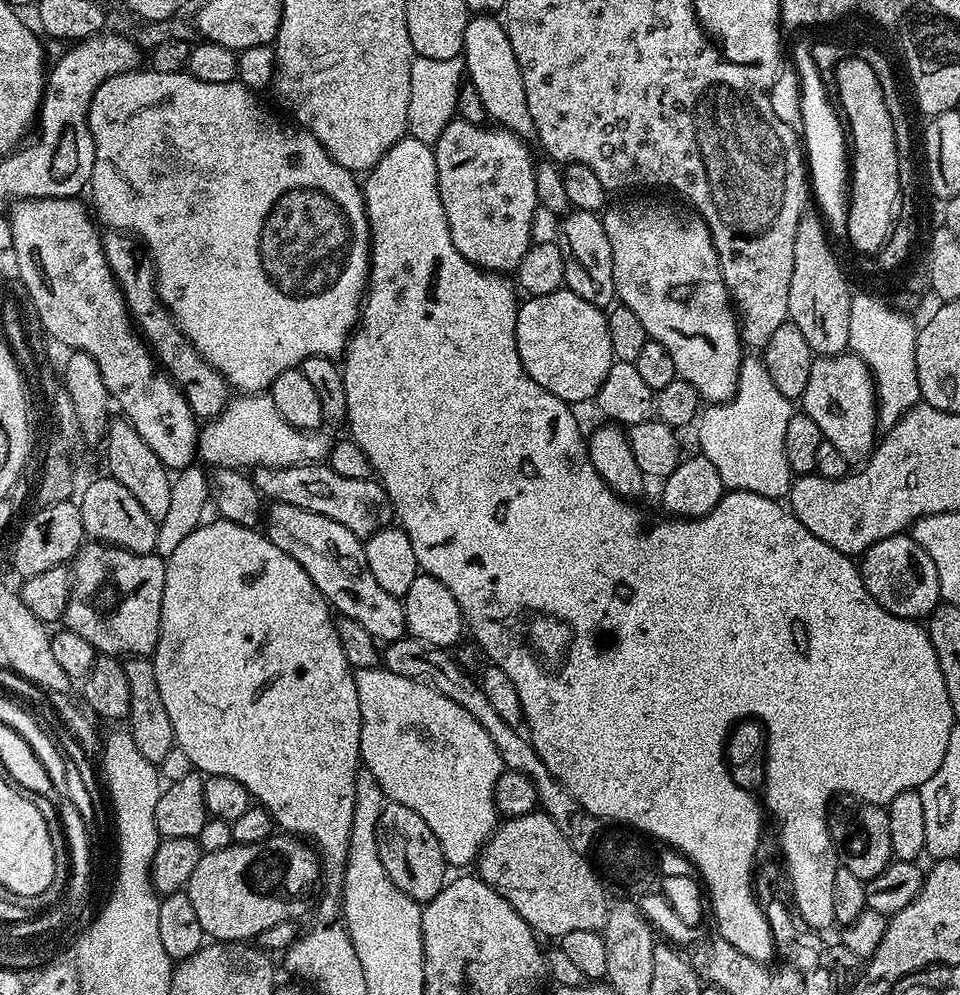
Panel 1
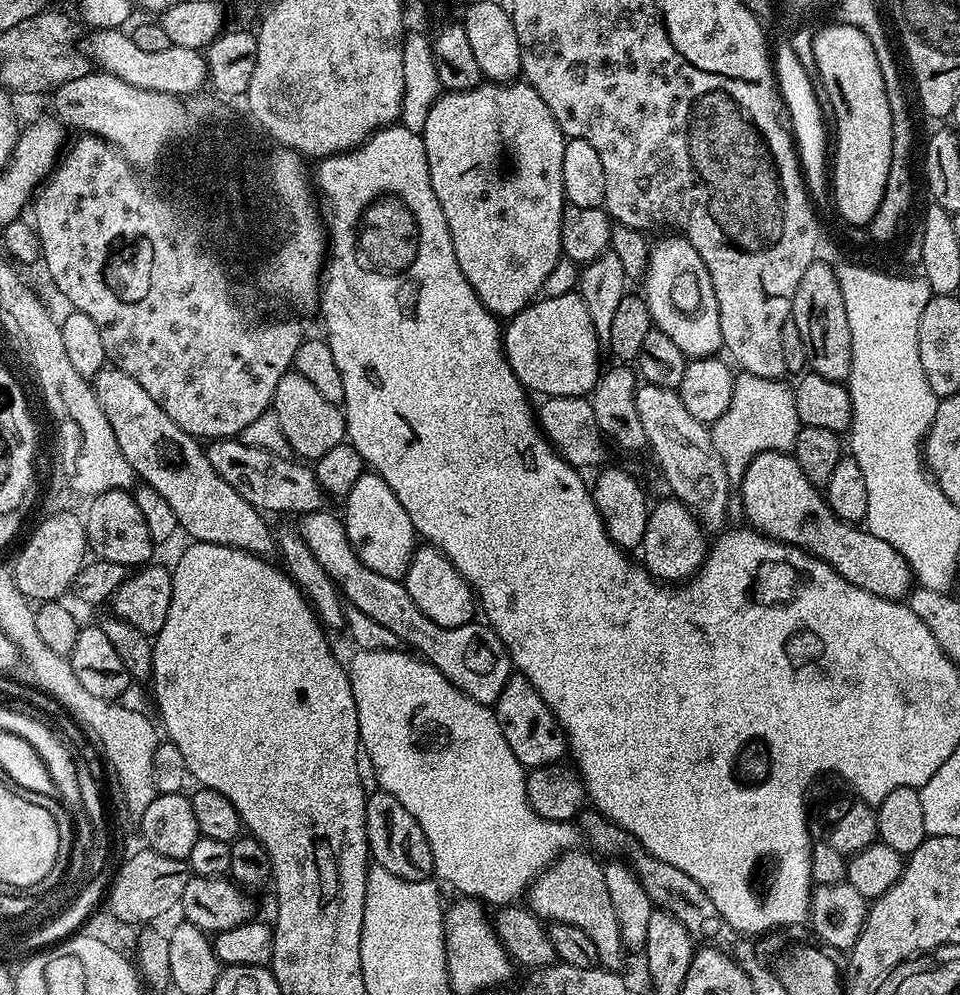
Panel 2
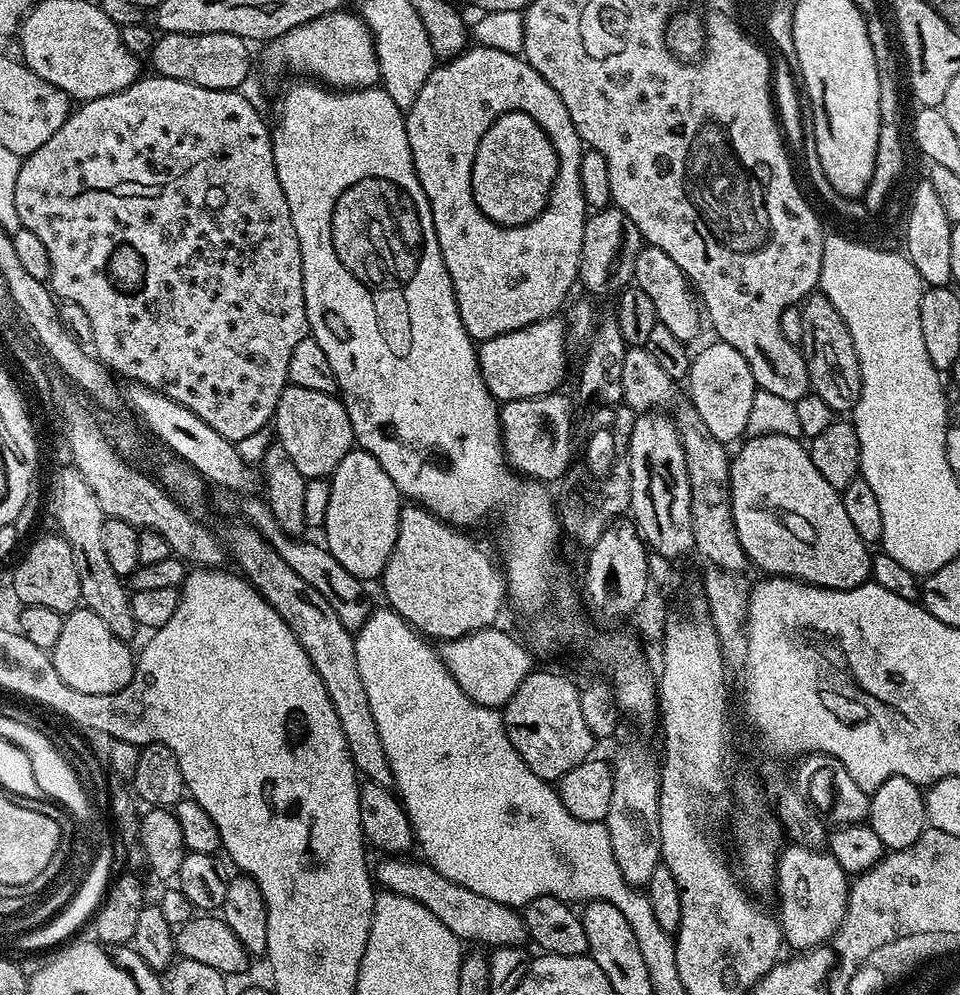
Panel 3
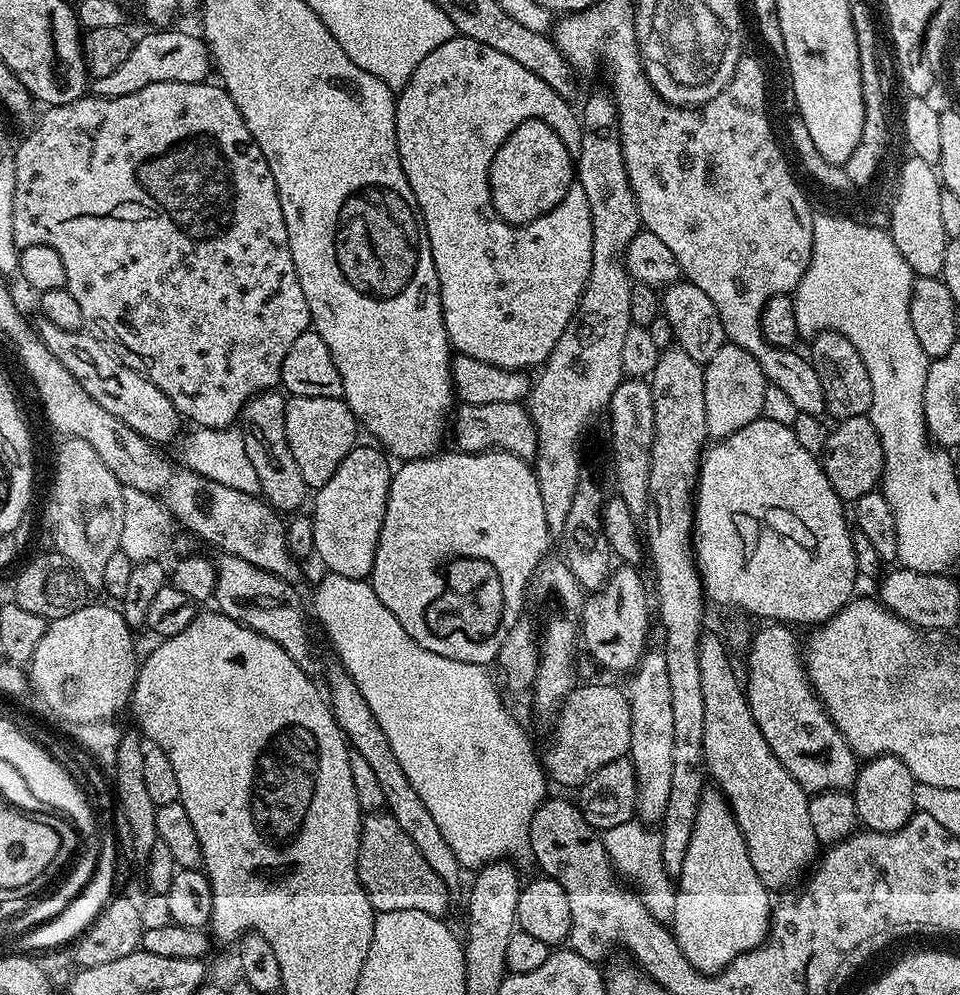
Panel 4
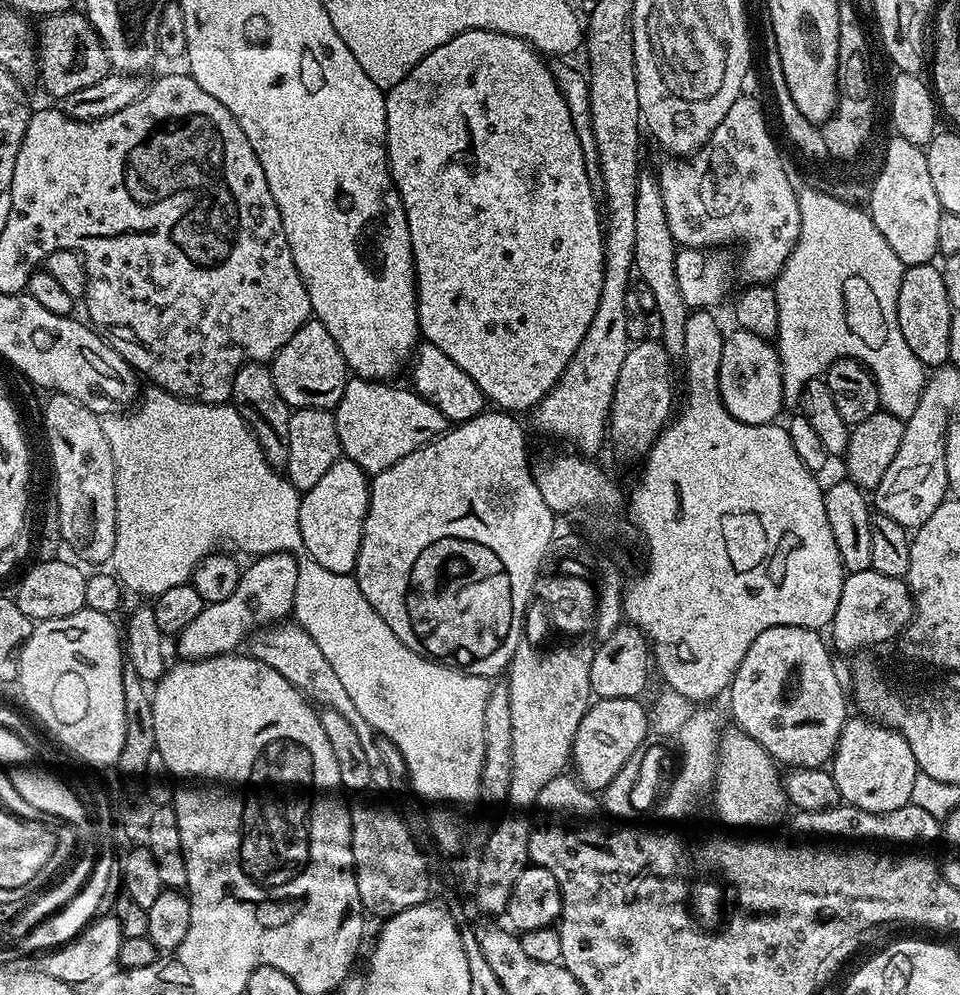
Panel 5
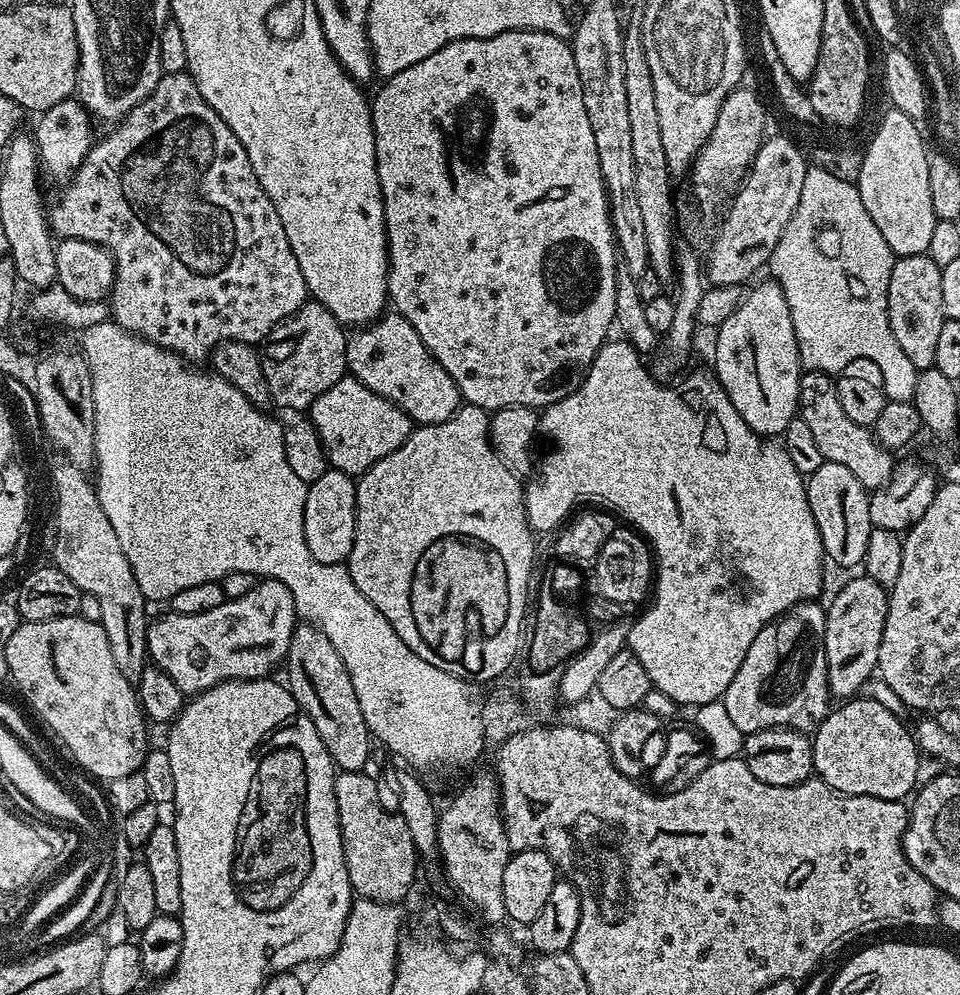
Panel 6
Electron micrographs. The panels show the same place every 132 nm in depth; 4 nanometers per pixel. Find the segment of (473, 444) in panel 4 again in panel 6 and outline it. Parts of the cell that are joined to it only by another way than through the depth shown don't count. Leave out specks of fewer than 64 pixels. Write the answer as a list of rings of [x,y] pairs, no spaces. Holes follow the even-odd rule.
[[[345,374],[338,382],[334,382],[334,386],[326,390],[326,394],[318,394],[310,409],[310,421],[321,440],[329,465],[353,478],[358,478],[366,470],[370,470],[370,466],[386,458],[386,454],[394,454],[394,450],[398,450],[398,446],[406,442],[414,427],[414,421],[398,406],[394,406],[394,402],[374,394],[374,390],[362,386],[362,382],[358,382],[358,378],[351,374]]]

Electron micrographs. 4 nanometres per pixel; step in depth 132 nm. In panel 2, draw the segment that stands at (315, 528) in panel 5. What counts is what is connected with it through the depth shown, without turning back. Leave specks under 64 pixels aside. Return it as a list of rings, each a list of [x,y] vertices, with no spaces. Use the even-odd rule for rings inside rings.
[[[366,470],[354,482],[354,486],[343,497],[344,512],[342,519],[348,541],[358,554],[358,558],[374,574],[382,574],[382,578],[403,581],[404,575],[412,561],[412,555],[418,547],[418,537],[414,530],[414,522],[410,522],[410,514],[402,510],[402,502],[394,498],[394,490],[386,486],[386,482],[375,472]]]

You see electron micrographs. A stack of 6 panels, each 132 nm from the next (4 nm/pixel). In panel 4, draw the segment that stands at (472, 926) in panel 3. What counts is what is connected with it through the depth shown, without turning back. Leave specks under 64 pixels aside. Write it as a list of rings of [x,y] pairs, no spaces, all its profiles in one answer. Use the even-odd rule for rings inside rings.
[[[387,811],[367,813],[360,821],[360,845],[356,863],[358,878],[377,913],[394,910],[422,910],[422,914],[443,917],[448,908],[450,890],[430,870],[426,858],[418,854],[418,846],[410,842],[402,826]]]

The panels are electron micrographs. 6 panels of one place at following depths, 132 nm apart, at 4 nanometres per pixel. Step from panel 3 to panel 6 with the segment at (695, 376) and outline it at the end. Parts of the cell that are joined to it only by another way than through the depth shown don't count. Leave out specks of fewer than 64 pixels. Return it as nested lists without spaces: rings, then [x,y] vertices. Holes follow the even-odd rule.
[[[753,283],[745,291],[744,300],[738,310],[734,310],[734,314],[730,314],[730,318],[726,318],[726,322],[722,322],[720,327],[715,329],[714,375],[726,390],[730,402],[734,402],[734,410],[742,414],[742,422],[746,422],[746,426],[750,426],[750,430],[757,432],[761,438],[776,438],[783,434],[792,420],[797,419],[802,365],[798,354],[798,338],[794,334],[794,320],[790,318],[791,310],[786,302],[786,294],[782,294],[776,283],[767,283]]]

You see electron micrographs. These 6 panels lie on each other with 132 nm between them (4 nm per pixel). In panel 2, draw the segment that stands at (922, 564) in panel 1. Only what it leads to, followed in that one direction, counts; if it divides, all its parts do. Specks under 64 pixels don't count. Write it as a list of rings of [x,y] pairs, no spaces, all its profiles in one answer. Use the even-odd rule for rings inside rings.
[[[763,452],[750,462],[738,485],[738,500],[749,525],[783,544],[803,548],[825,560],[846,582],[878,598],[903,601],[914,587],[912,567],[882,538],[874,538],[863,527],[847,524],[832,513],[821,489],[802,474],[795,456],[786,452]]]

